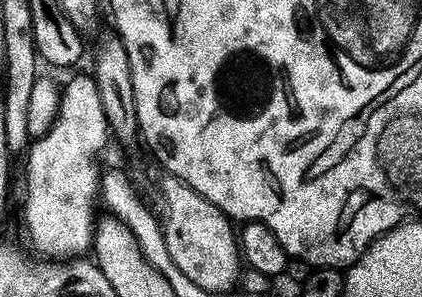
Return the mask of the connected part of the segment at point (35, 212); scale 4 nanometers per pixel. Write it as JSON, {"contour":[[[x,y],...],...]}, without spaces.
{"contour":[[[93,76],[74,77],[67,85],[63,84],[58,99],[58,117],[52,123],[52,127],[43,137],[37,138],[25,150],[26,157],[26,182],[22,185],[22,221],[26,224],[26,233],[30,236],[30,245],[35,249],[37,256],[42,259],[78,259],[91,252],[94,244],[94,226],[96,224],[96,212],[94,204],[100,201],[100,168],[98,169],[98,152],[106,145],[106,137],[111,136],[110,125],[104,115],[104,103],[100,103],[100,91],[96,87]]]}

